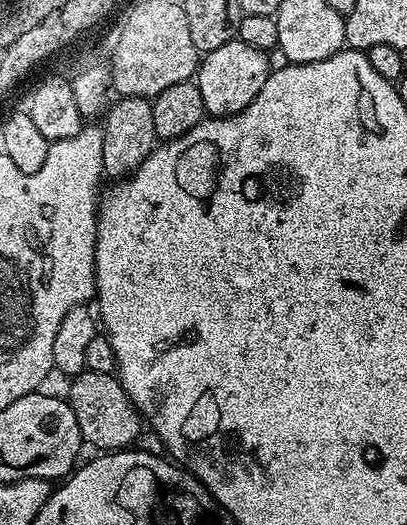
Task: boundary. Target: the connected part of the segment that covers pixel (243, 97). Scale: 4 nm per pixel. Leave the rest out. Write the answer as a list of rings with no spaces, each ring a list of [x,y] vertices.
[[[237,38],[220,45],[220,49],[205,52],[198,64],[196,82],[200,89],[200,97],[204,97],[204,109],[207,116],[235,115],[246,107],[253,107],[256,101],[256,93],[260,93],[264,89],[264,85],[269,83],[271,74],[269,54],[260,49],[252,49],[252,45],[244,45],[244,41]]]

